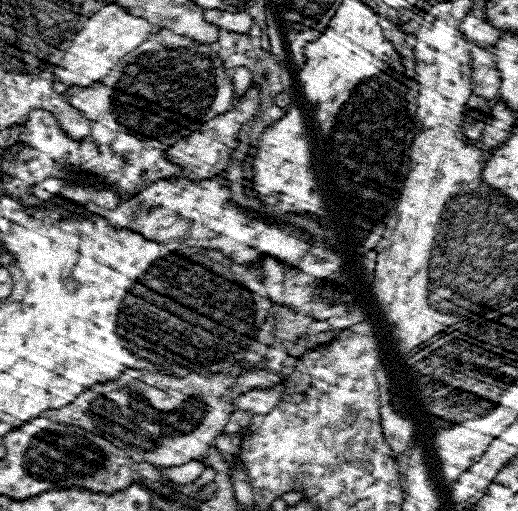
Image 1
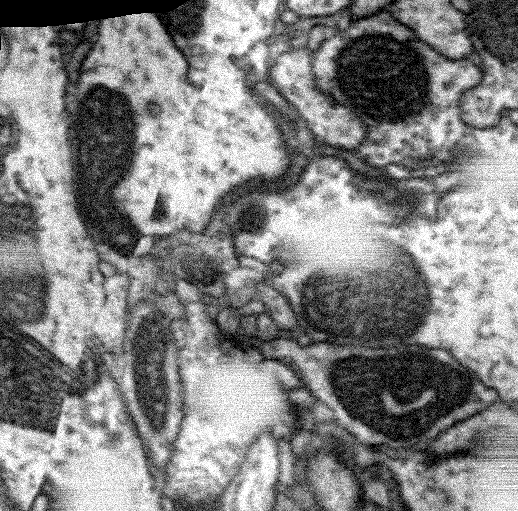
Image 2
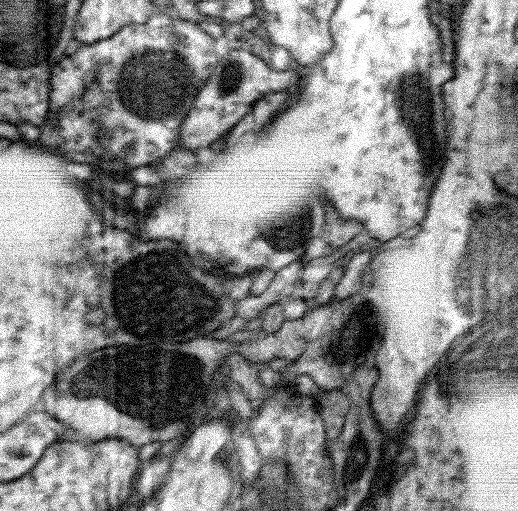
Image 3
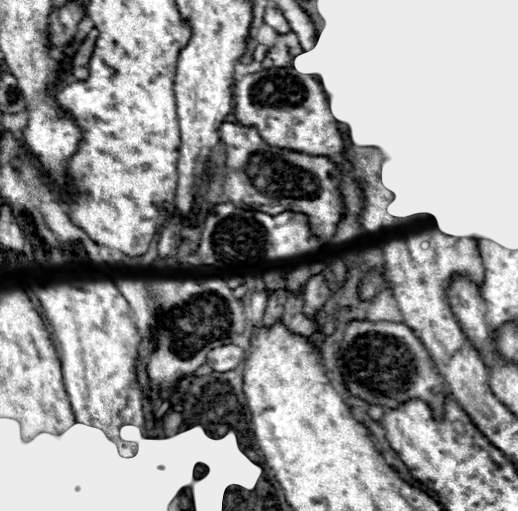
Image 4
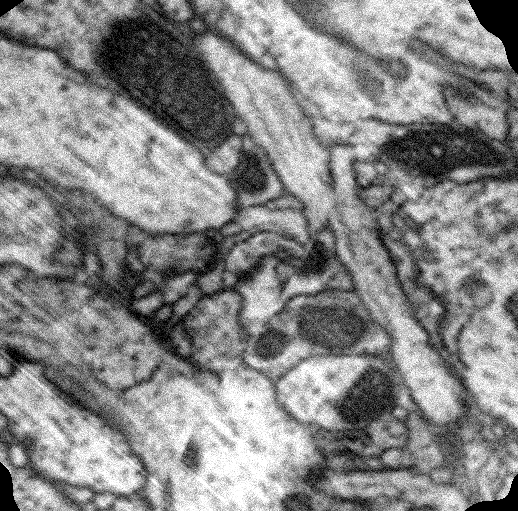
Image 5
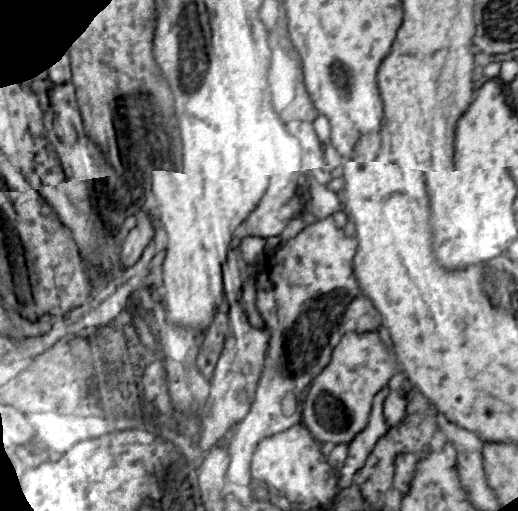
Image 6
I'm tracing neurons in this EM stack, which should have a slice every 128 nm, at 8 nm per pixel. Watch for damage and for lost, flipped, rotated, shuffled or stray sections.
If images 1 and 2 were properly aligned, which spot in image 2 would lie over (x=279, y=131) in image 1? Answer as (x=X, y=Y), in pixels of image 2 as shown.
(x=274, y=119)

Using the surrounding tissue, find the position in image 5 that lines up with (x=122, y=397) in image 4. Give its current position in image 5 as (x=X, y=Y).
(x=274, y=65)

